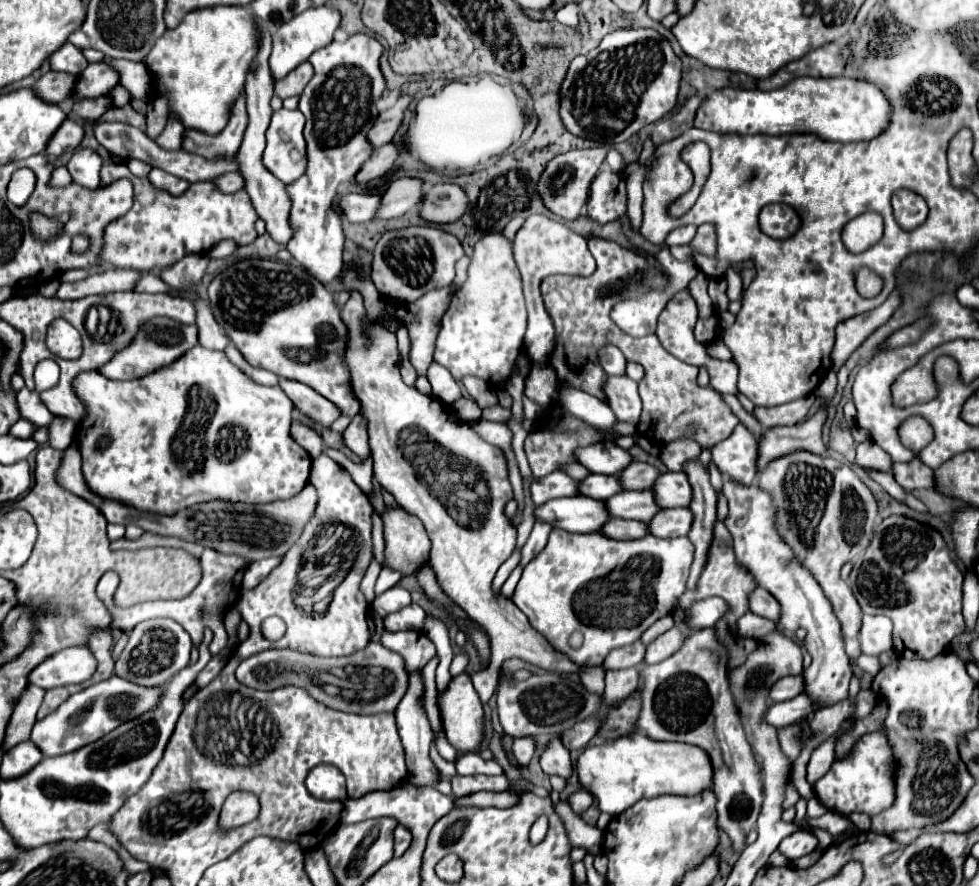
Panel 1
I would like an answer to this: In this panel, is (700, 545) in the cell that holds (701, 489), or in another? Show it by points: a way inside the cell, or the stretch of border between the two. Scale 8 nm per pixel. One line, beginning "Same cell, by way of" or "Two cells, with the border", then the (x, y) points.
Same cell, by way of (699, 497), (699, 541)

